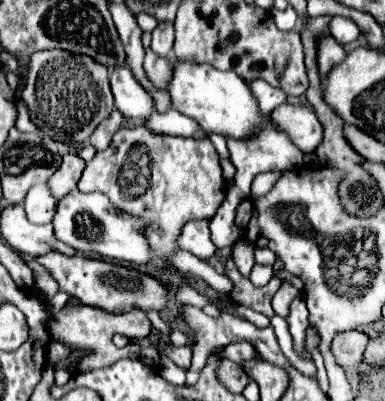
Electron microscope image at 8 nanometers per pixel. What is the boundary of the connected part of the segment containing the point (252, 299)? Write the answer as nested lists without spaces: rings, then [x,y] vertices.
[[[232,256],[226,260],[226,270],[224,274],[232,280],[234,288],[230,292],[230,298],[240,304],[240,306],[246,306],[246,308],[254,308],[256,312],[262,312],[262,314],[274,314],[272,306],[270,306],[270,300],[272,296],[276,294],[276,290],[280,288],[280,280],[274,276],[266,286],[262,288],[256,288],[252,286],[252,282],[242,276],[232,260]]]

